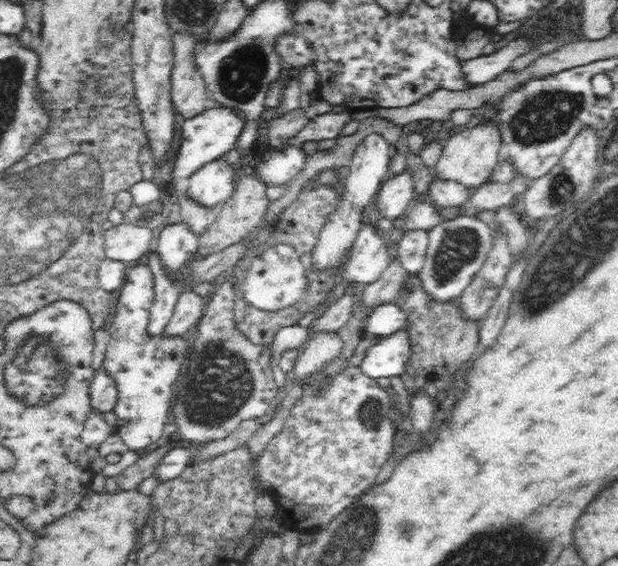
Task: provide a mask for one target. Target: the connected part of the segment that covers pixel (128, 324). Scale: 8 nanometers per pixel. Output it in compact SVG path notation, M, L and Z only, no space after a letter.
M139 263L139 265L135 266L134 268L129 268L127 270L127 274L122 284L122 287L118 290L118 295L116 298L116 309L113 313L113 318L111 321L111 325L108 327L109 330L109 342L105 351L105 358L103 361L103 367L105 371L111 373L111 376L114 378L114 381L117 385L118 395L117 395L117 402L113 407L113 412L116 414L117 417L117 425L116 431L119 433L125 445L129 448L129 450L136 452L138 450L144 450L148 448L152 443L160 443L164 441L164 436L162 435L162 431L164 429L164 425L170 421L170 417L168 417L168 411L170 411L170 401L172 401L172 388L175 385L176 377L178 377L178 373L180 371L180 363L184 360L184 355L186 355L188 351L188 338L186 336L174 336L173 338L168 338L168 336L162 336L162 334L157 335L152 339L152 337L148 336L148 332L146 332L146 325L148 325L148 319L150 316L149 310L152 306L154 300L154 274L150 269L150 266L146 263Z

